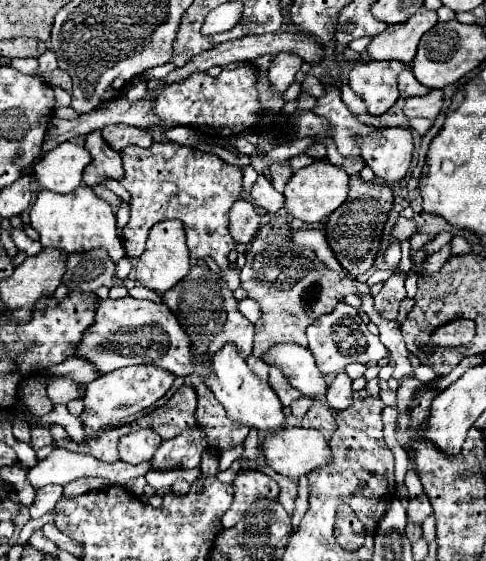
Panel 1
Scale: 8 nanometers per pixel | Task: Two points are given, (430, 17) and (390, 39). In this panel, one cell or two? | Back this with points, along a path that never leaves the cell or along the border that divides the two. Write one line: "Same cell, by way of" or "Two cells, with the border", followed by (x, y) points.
Same cell, by way of (409, 28)

